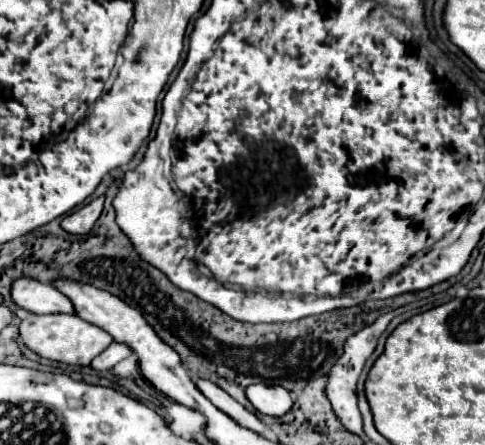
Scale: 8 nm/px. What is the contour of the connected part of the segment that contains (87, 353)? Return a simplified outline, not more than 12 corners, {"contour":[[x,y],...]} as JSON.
{"contour":[[29,313],[23,343],[41,357],[89,365],[113,341],[69,313]]}

